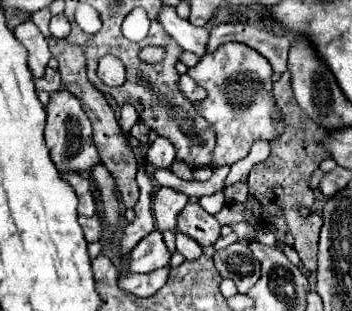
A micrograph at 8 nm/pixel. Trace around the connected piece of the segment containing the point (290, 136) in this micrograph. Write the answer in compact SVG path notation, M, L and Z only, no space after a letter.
M288 71L285 76L281 76L281 80L273 84L273 96L285 116L285 132L277 140L271 140L271 156L265 162L255 164L249 172L249 206L261 222L265 222L265 218L271 214L283 216L291 228L291 234L295 236L295 252L299 254L301 262L307 264L309 270L315 270L317 240L323 220L317 214L301 218L297 204L313 204L313 192L309 190L307 180L311 178L311 172L319 168L319 162L329 156L321 146L327 132L321 126L313 124L313 120L309 120L305 112L301 112L291 90L291 74Z

